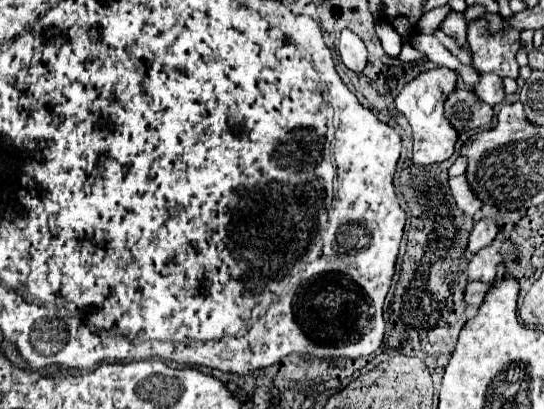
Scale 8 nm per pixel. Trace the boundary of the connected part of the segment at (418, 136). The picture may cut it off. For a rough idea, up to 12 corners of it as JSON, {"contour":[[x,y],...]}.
{"contour":[[433,68],[395,98],[413,128],[413,162],[455,152],[457,130],[443,114],[457,74]]}

